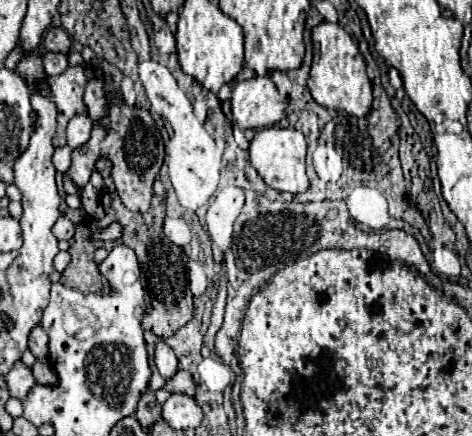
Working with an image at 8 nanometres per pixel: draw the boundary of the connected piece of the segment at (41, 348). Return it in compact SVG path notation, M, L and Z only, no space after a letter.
M36 326L30 332L28 346L30 346L30 352L34 354L36 360L48 360L48 334L42 330L42 326Z

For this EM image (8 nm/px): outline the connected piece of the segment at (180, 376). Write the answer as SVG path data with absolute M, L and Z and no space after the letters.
M178 370L164 386L168 392L182 392L182 394L188 394L188 396L194 396L194 380L192 380L192 374L188 370Z

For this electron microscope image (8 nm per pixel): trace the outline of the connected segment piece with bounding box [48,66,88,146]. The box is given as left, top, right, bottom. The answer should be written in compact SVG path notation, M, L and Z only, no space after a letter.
M70 66L60 76L50 76L48 86L52 90L52 100L58 108L58 130L54 136L54 146L66 144L66 126L72 116L86 112L84 104L84 88L86 88L86 74L82 66Z

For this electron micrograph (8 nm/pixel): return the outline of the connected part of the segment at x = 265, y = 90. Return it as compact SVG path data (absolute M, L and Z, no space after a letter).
M254 76L238 82L232 88L230 102L234 122L242 130L274 126L286 110L286 100L280 98L270 76Z

